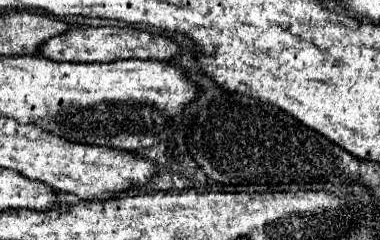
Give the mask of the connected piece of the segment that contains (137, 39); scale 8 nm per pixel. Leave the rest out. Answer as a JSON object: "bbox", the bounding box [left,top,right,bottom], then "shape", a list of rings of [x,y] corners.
{"bbox":[40,27,180,63],"shape":[[[72,27],[68,33],[48,39],[40,53],[54,61],[76,61],[76,63],[108,63],[118,59],[158,59],[170,61],[180,53],[180,45],[174,39],[152,35],[150,31],[132,27]]]}

